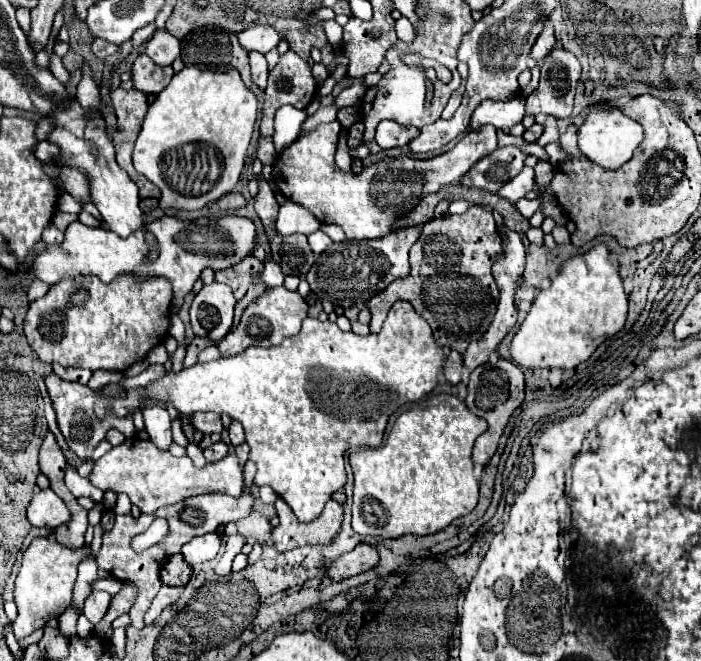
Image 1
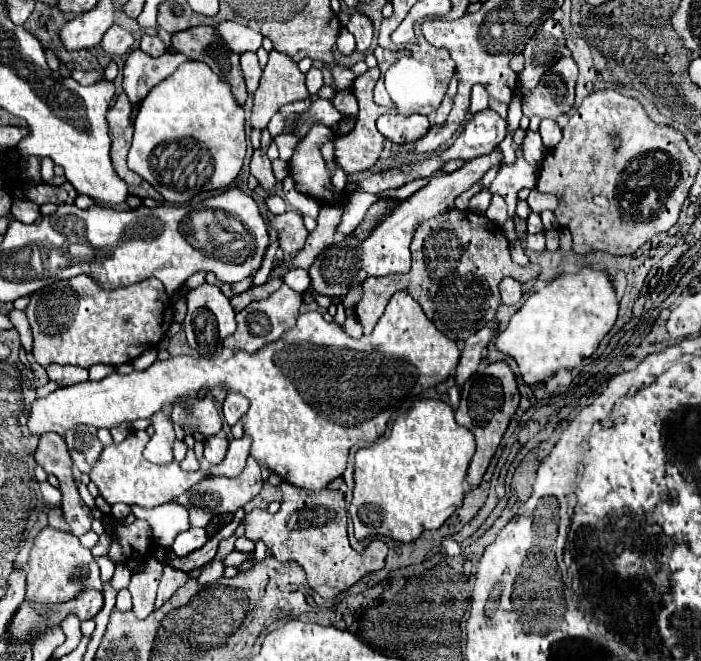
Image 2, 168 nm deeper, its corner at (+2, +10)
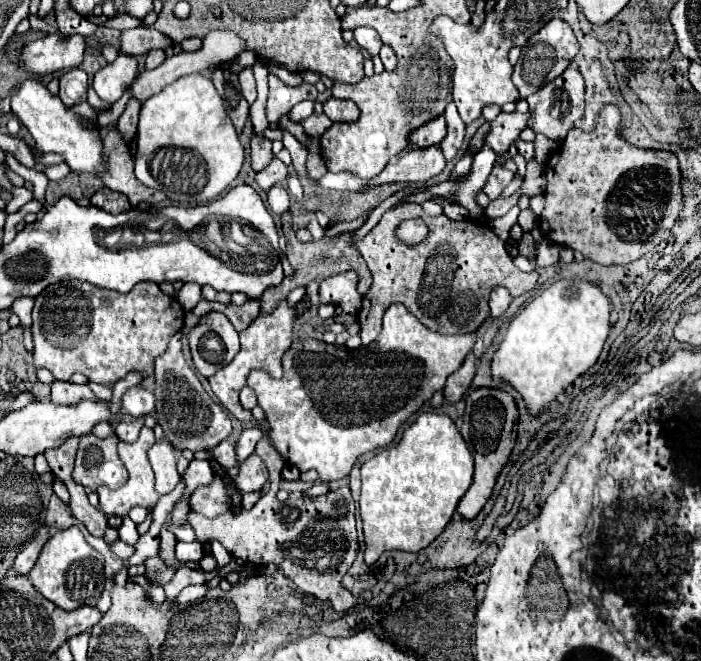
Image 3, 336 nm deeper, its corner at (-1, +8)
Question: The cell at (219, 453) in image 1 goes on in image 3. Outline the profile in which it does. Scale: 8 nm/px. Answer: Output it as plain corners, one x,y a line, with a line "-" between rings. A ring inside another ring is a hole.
221,442
215,450
215,460
223,466
223,468
231,468
231,466
237,466
237,454
235,454
235,444
231,442

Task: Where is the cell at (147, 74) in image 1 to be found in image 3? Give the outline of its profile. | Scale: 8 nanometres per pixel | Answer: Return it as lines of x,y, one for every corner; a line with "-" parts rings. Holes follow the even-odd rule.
129,100
125,112
123,112
121,118
117,120
117,132
123,136
123,140
125,140
127,144
131,144
131,140
135,138
139,110
141,110
141,104
139,104
137,100

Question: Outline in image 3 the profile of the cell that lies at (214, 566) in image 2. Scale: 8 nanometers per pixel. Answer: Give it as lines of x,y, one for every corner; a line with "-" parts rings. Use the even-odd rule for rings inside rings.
203,584
203,586
189,586
189,588
185,588
175,600
173,600
173,604
183,604
183,602
195,602
195,600
199,600
199,598
203,598
205,596
205,592
207,592
207,586

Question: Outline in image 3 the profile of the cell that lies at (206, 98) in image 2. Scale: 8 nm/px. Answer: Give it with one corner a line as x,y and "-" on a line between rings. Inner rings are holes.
187,74
165,86
159,94
141,104
139,130
135,144
135,176
149,188
161,190
169,200
195,206
215,200
239,174
243,166
243,146
227,116
227,108
217,94
211,78
203,74

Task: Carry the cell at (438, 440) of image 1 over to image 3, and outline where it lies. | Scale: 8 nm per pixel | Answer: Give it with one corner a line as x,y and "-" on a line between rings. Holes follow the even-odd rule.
425,412
403,432
399,446
381,450
361,466
361,478
363,478
363,488
361,488
359,510
363,520
365,544
367,544
365,562
371,566
379,560
379,556
385,550
419,552
443,532
443,528
455,514
457,502
471,486
473,460
465,440
455,428
455,422
447,414

